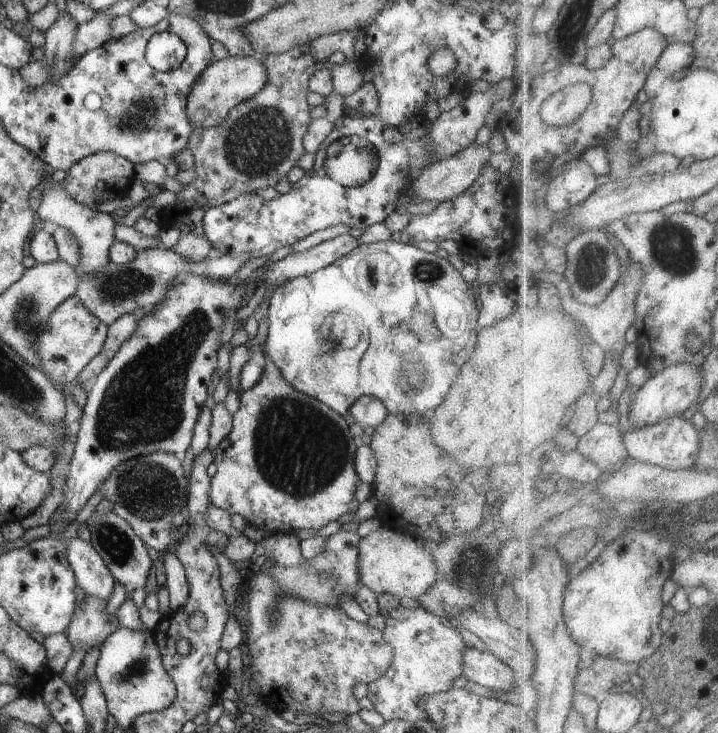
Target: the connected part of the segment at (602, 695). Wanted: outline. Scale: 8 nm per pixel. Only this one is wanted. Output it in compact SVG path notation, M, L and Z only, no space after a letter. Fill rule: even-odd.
M596 656L591 667L582 668L576 680L575 692L586 694L601 704L615 687L626 684L632 680L632 676L639 675L639 670L640 665L636 663Z

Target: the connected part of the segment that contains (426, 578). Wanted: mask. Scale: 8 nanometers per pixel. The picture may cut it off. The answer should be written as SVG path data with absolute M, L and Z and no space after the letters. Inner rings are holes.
M382 526L361 538L358 546L358 566L361 586L370 588L376 595L392 594L399 600L422 596L440 578L434 564L433 551L426 548L418 537L410 536L406 532L396 532L390 527Z

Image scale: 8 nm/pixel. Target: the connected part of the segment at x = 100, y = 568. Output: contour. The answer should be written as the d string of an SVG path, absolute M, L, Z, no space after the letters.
M82 538L68 541L68 563L79 586L88 596L110 599L116 580L104 564L100 554Z

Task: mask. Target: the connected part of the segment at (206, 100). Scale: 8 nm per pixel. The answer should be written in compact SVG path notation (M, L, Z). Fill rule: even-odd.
M232 57L214 60L192 86L186 102L186 116L192 120L192 125L199 128L213 128L222 124L232 108L238 106L252 96L256 96L269 83L268 70L259 62L259 57Z

